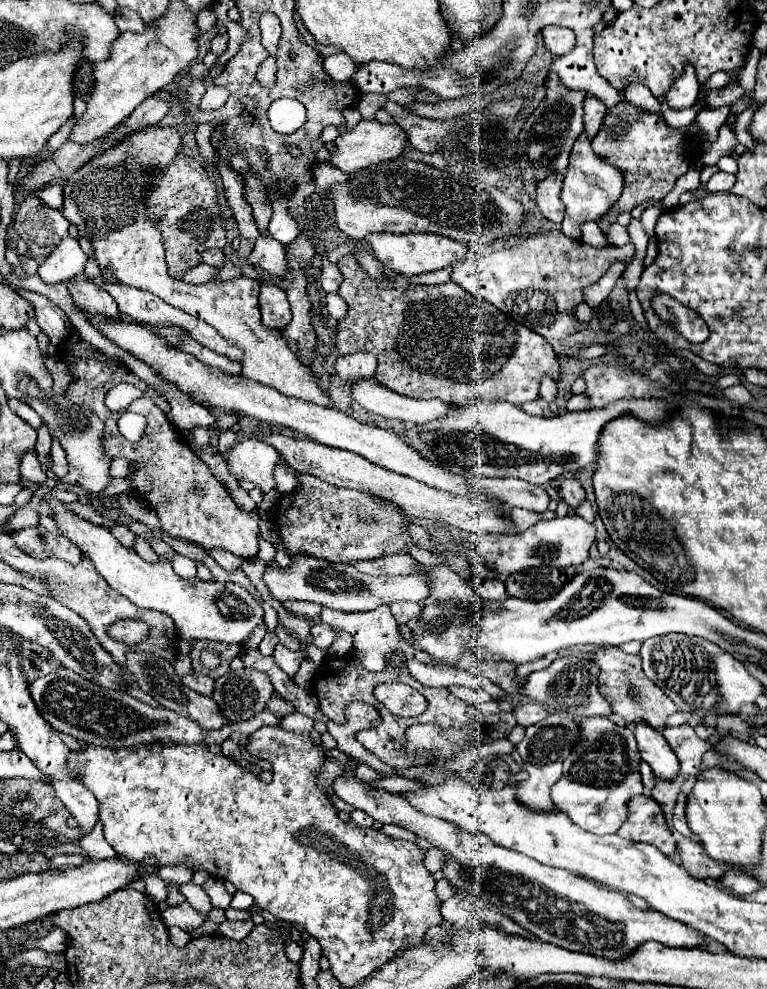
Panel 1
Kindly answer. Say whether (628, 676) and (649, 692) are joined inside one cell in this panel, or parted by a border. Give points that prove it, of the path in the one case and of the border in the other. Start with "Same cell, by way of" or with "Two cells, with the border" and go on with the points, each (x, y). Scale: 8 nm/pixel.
Same cell, by way of (639, 682)

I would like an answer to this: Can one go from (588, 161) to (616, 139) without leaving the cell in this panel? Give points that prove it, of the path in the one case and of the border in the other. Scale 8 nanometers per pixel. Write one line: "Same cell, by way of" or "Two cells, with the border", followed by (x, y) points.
Two cells, with the border (591, 140), (593, 151), (601, 159), (622, 171), (624, 179), (621, 196), (599, 223)

